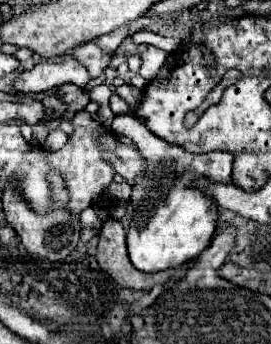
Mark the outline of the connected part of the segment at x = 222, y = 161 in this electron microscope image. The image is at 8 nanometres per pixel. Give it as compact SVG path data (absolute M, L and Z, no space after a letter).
M133 114L115 116L111 130L117 136L131 138L139 148L141 156L147 160L147 166L145 166L147 174L143 176L143 180L139 180L133 186L133 194L131 194L133 204L141 204L139 210L133 212L131 226L127 232L127 248L129 248L129 258L133 266L141 272L155 274L197 258L211 244L215 224L217 224L217 204L207 194L199 194L191 190L191 186L187 184L189 178L185 178L185 170L195 160L211 162L211 178L217 182L229 182L231 168L235 162L233 154L221 152L221 150L213 150L207 154L191 154L179 146L173 146L157 138Z

